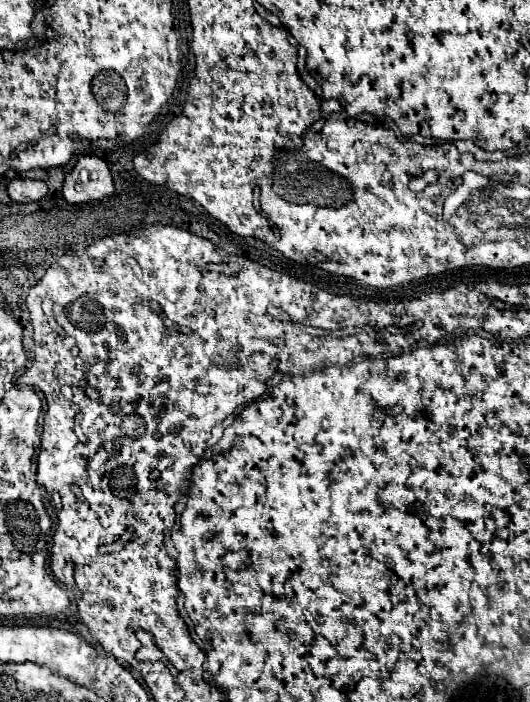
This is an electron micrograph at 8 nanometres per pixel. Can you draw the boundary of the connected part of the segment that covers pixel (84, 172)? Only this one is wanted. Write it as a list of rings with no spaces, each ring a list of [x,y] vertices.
[[[81,155],[71,173],[63,181],[63,199],[67,203],[89,203],[113,195],[113,177],[103,159]]]

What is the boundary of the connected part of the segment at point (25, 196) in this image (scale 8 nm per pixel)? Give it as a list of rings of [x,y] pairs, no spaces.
[[[11,179],[11,183],[7,185],[7,193],[17,203],[41,201],[47,195],[47,185],[33,179]]]

